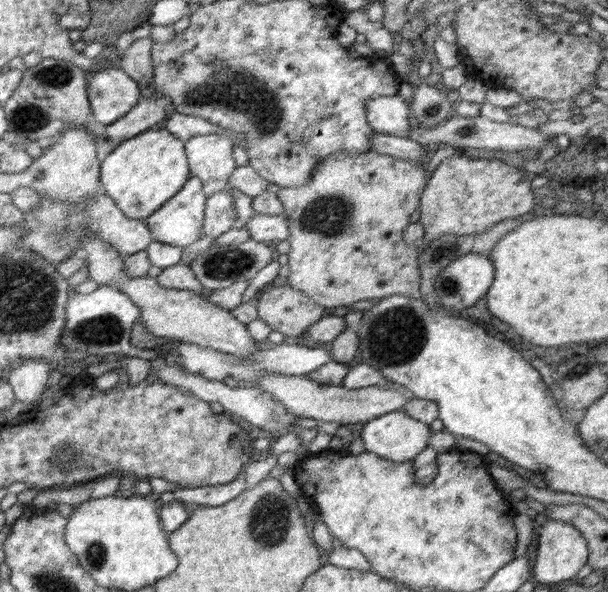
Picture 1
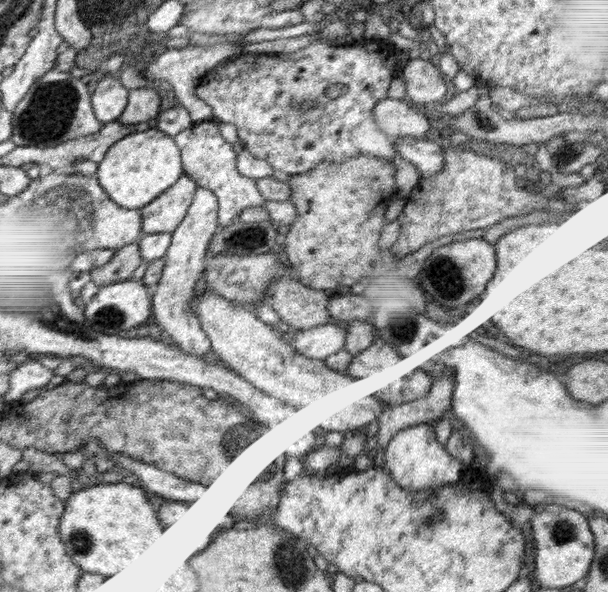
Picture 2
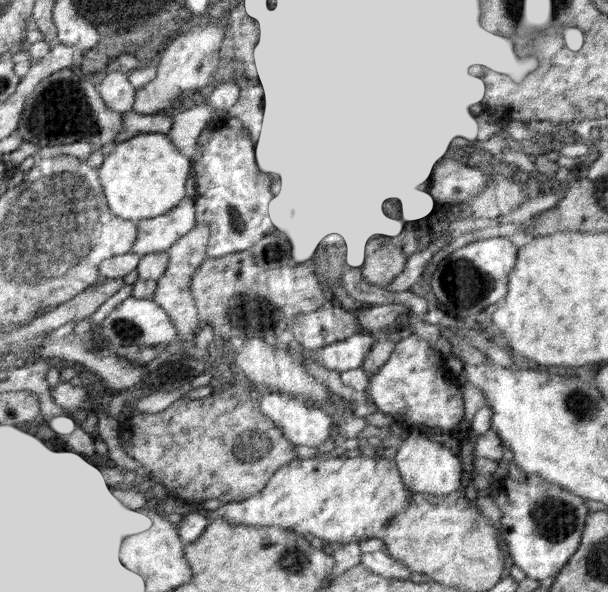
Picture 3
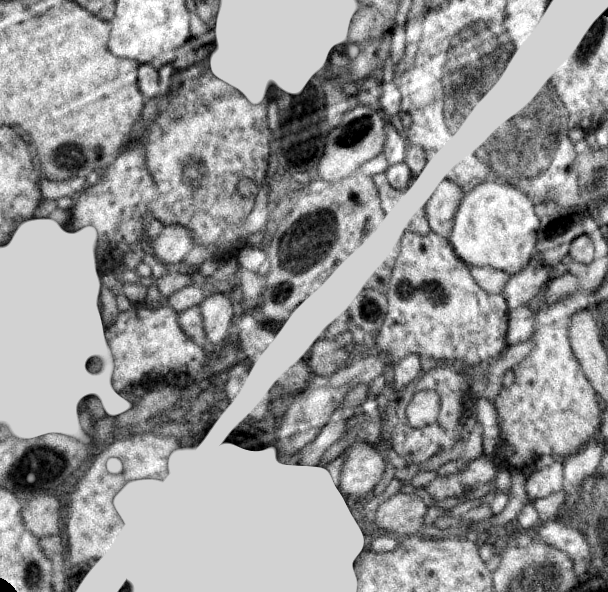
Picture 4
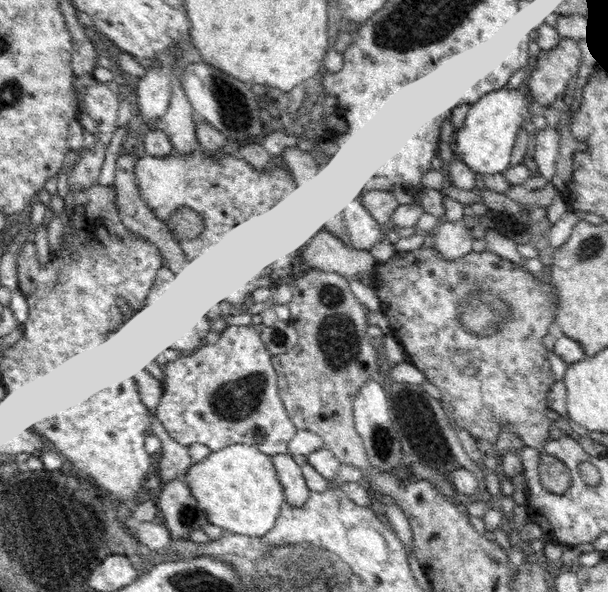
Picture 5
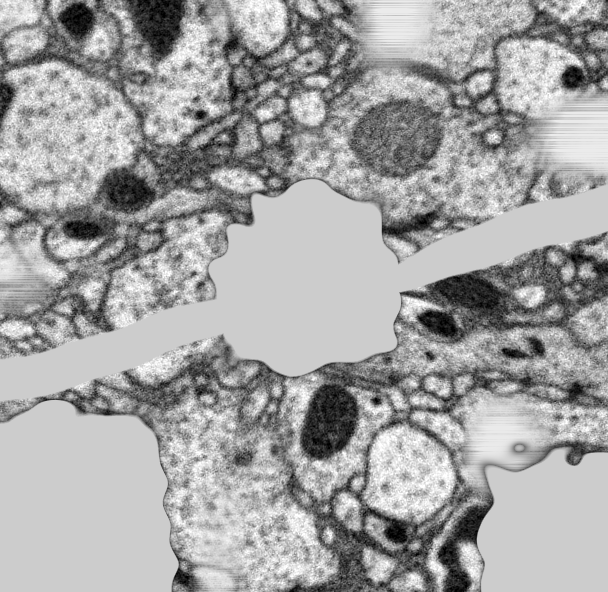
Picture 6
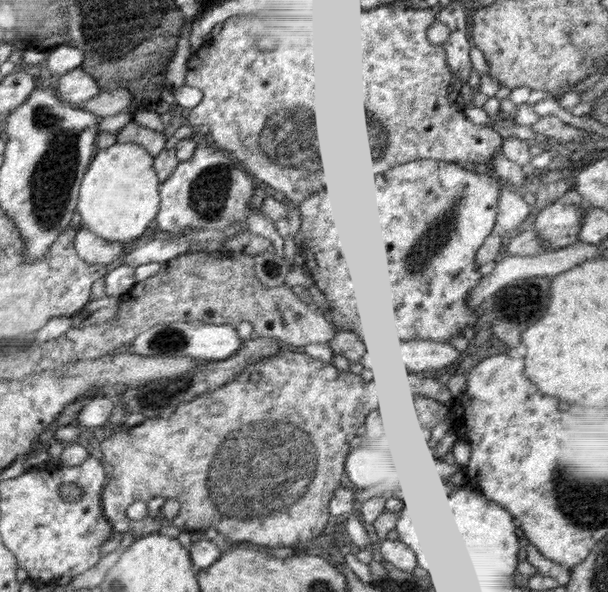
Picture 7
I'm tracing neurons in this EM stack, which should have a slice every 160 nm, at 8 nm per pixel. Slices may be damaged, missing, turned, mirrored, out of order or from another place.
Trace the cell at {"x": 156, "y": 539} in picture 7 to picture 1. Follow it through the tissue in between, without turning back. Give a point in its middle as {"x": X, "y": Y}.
{"x": 120, "y": 540}

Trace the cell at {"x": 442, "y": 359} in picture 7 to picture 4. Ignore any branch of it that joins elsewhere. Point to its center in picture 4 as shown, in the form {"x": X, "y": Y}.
{"x": 216, "y": 310}

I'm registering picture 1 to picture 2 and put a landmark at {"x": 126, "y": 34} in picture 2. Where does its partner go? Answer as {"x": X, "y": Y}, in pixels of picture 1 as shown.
{"x": 136, "y": 25}

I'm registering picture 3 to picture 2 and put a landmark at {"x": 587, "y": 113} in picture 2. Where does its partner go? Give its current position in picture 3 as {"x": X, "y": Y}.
{"x": 602, "y": 124}

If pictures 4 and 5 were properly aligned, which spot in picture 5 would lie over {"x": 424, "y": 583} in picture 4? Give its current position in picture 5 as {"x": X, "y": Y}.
{"x": 14, "y": 152}

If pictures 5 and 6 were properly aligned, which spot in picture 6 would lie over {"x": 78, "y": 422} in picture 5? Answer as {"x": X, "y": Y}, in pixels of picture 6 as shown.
{"x": 264, "y": 578}

